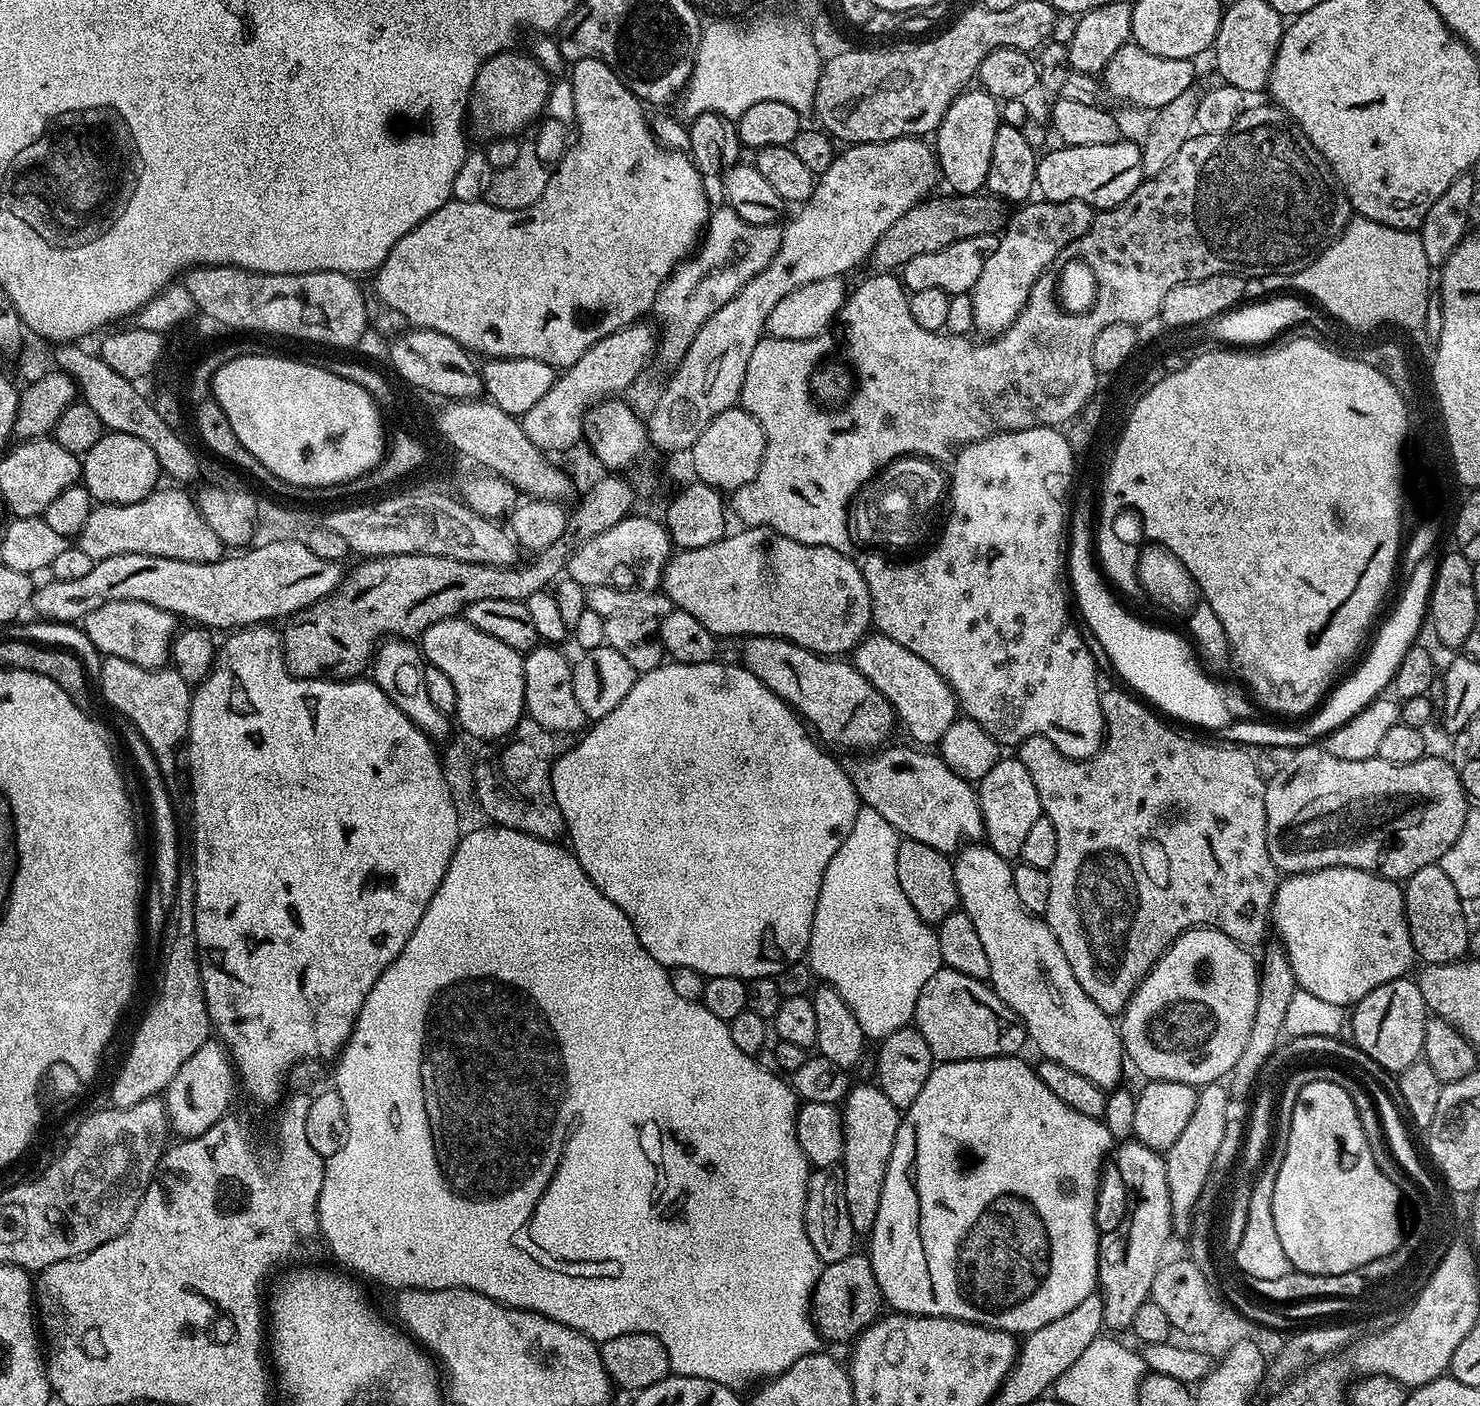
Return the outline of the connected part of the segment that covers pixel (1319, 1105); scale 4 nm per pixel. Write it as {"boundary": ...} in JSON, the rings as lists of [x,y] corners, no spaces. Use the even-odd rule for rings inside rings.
{"boundary":[[[1319,1080],[1299,1085],[1297,1096],[1292,1100],[1292,1121],[1290,1122],[1290,1138],[1286,1146],[1286,1158],[1282,1158],[1282,1166],[1278,1170],[1278,1178],[1274,1182],[1274,1226],[1278,1230],[1278,1238],[1282,1241],[1282,1250],[1286,1250],[1286,1258],[1290,1258],[1293,1269],[1305,1272],[1307,1276],[1329,1276],[1330,1274],[1346,1274],[1346,1270],[1354,1270],[1374,1259],[1390,1254],[1402,1243],[1400,1232],[1400,1199],[1402,1193],[1396,1188],[1382,1170],[1374,1162],[1374,1154],[1370,1154],[1370,1142],[1366,1142],[1366,1134],[1362,1134],[1362,1122],[1358,1122],[1358,1110],[1354,1110],[1354,1102],[1350,1102],[1350,1094],[1329,1080]]]}

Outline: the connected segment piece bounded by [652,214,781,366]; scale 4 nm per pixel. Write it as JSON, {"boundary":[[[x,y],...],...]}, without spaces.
{"boundary":[[[735,214],[727,215],[711,217],[710,227],[703,233],[698,247],[676,267],[652,303],[652,312],[661,324],[658,356],[669,366],[679,362],[686,350],[690,350],[694,334],[702,330],[710,314],[722,310],[722,306],[726,306],[726,302],[730,302],[730,298],[734,298],[734,294],[738,294],[738,290],[742,290],[750,278],[766,270],[780,245],[781,229],[776,224],[751,224]]]}

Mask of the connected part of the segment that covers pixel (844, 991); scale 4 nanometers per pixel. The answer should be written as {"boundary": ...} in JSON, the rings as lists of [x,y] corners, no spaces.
{"boundary":[[[862,806],[858,810],[858,818],[854,818],[854,826],[850,830],[850,834],[846,834],[846,842],[842,842],[842,846],[838,846],[838,854],[834,854],[834,858],[830,858],[830,866],[826,866],[826,874],[822,874],[822,890],[818,894],[818,906],[814,910],[814,926],[810,930],[806,963],[811,968],[813,977],[831,984],[834,990],[838,990],[838,994],[842,994],[842,998],[846,998],[850,1010],[854,1010],[854,1018],[858,1018],[858,1022],[865,1030],[872,1030],[872,1028],[891,1030],[909,1027],[916,1014],[918,994],[922,994],[922,986],[926,986],[926,982],[930,982],[930,978],[934,978],[934,974],[942,966],[936,928],[926,924],[922,918],[918,918],[918,910],[914,910],[914,906],[910,906],[910,898],[906,898],[906,894],[902,890],[902,882],[898,882],[896,859],[901,839],[900,833],[894,830],[894,826],[890,826],[890,822],[886,822],[886,818],[882,818],[882,814],[878,814],[878,810]]]}

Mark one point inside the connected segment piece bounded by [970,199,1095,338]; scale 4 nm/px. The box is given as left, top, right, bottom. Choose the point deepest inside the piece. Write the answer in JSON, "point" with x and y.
{"point":[1029,244]}

